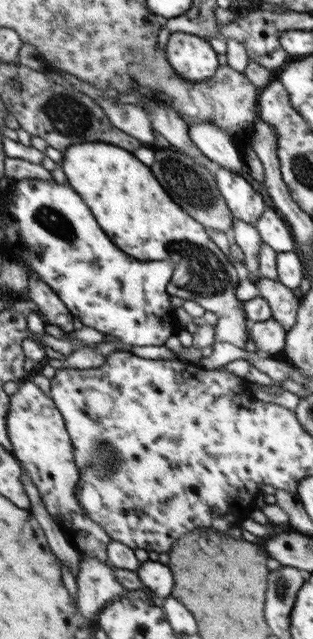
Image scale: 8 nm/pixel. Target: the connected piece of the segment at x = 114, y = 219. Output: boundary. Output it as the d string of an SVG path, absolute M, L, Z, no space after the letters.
M93 142L70 145L67 150L63 150L63 159L59 166L63 168L69 185L77 192L81 191L81 199L85 199L85 203L93 207L93 215L97 215L99 227L121 251L141 261L171 261L173 275L168 285L169 295L184 300L198 300L201 307L206 311L213 311L219 319L215 325L215 342L225 341L245 350L249 321L246 319L243 303L235 297L235 291L240 286L235 267L223 251L217 249L215 243L205 235L205 227L165 193L165 189L159 185L147 165L143 165L125 149L109 143Z

